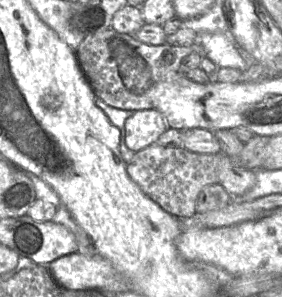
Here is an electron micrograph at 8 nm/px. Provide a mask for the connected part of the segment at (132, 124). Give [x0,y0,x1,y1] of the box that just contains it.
[125,109,169,152]

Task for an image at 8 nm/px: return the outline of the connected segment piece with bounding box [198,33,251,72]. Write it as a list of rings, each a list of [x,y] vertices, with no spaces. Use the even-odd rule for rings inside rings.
[[[199,34],[198,42],[203,47],[205,57],[213,61],[218,68],[235,68],[243,72],[251,66],[243,60],[226,34]]]

